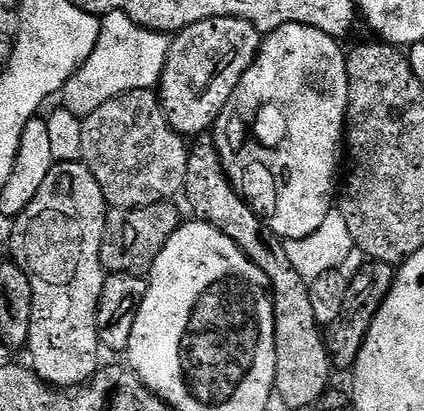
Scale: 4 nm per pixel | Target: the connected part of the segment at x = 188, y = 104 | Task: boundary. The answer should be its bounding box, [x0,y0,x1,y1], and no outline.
[157,16,253,133]

